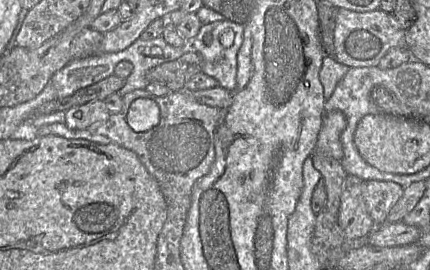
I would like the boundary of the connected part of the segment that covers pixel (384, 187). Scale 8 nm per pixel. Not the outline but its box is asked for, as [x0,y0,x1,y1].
[364,181,404,226]

